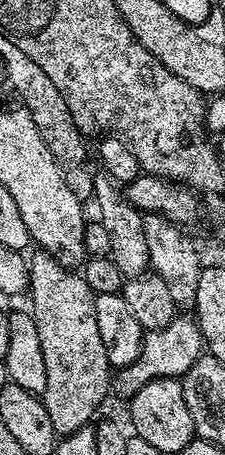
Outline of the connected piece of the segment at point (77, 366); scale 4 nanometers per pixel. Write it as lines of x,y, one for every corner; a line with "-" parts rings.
38,249
36,253
29,258
27,298
33,301
31,313
35,328
39,328
39,345
43,348
43,364
47,368
47,388
40,399
47,408
47,416
51,416
51,424
57,435
68,436
86,429
98,417
97,409
109,394
111,367
107,360
107,348
103,348
103,339
99,337
99,323
95,316
97,295
88,286
85,277
76,269
64,266
56,253
43,249

